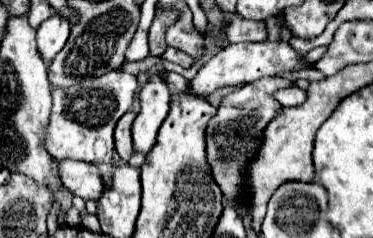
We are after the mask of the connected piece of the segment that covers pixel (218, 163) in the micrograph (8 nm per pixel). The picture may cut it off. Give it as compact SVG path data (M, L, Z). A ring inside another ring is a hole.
M260 78L256 82L244 84L242 88L230 92L222 100L218 114L210 120L208 130L206 130L208 162L210 162L216 184L222 188L222 194L230 202L244 200L244 196L246 196L244 194L244 168L254 158L254 154L262 142L262 130L282 108L274 100L272 94L278 88L288 88L288 86L292 86L292 82L286 78Z

